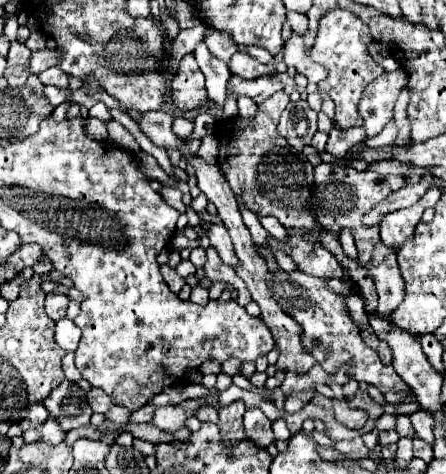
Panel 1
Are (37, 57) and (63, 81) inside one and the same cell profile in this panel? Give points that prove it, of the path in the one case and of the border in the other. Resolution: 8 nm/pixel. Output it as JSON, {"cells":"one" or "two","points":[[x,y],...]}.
{"cells":"two","points":[[39,75],[41,72],[47,70],[47,68],[52,68],[53,66],[59,65]]}

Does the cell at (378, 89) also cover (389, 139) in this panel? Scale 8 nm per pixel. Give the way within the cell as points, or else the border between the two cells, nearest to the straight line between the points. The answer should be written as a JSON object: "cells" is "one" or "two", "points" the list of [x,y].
{"cells":"two","points":[[366,139],[373,138],[373,136],[377,136],[377,134],[380,134],[381,130],[383,130],[383,128],[393,119]]}

